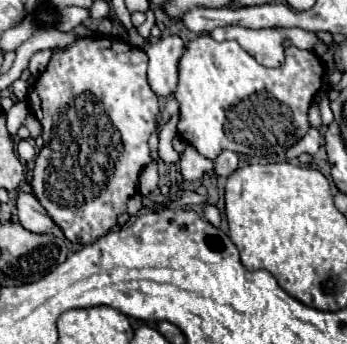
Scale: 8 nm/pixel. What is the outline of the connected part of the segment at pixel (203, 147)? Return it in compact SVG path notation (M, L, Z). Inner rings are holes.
M199 35L187 43L179 59L179 81L173 93L179 103L177 133L183 141L193 145L203 157L209 159L217 159L223 149L241 151L255 157L281 153L295 145L309 129L307 111L311 107L313 95L321 87L319 73L323 77L323 65L313 51L301 51L291 45L285 49L285 63L277 69L269 69L245 53L237 41L219 43L209 35Z

